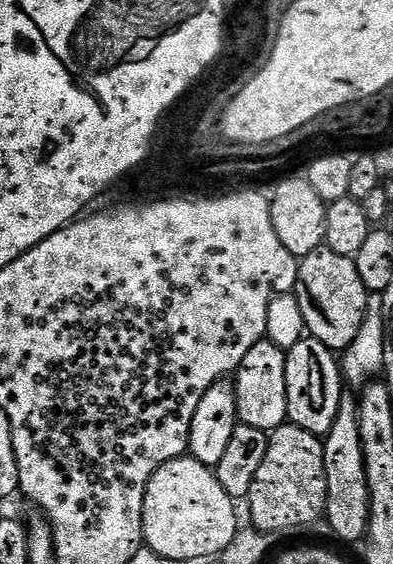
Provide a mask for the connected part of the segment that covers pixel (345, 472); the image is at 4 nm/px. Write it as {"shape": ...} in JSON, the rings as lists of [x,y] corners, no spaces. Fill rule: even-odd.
{"shape":[[[342,392],[335,421],[323,441],[324,468],[327,474],[324,516],[339,538],[360,542],[368,527],[369,490],[366,487],[366,462],[363,461],[362,438],[359,437],[358,402],[354,392]]]}

